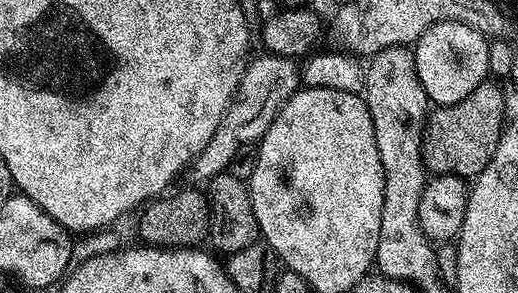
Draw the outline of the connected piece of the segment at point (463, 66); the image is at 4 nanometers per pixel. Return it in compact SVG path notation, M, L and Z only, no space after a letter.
M457 21L438 23L416 40L414 52L418 79L422 79L422 87L433 106L458 103L466 99L466 95L470 95L474 87L489 80L488 43L489 38L485 34L474 31L474 27L466 27L466 23Z

